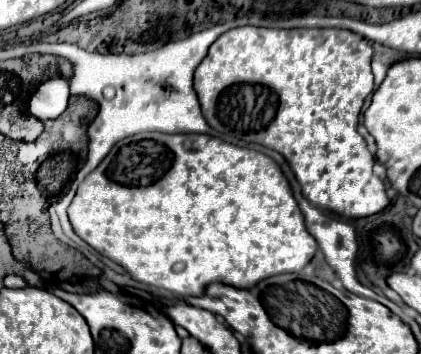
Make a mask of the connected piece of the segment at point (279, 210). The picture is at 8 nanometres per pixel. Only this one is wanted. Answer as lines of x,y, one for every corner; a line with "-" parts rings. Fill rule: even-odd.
144,132
144,134
136,134
130,138
120,140
110,154
106,156
106,160
86,176
86,180
80,184
70,208
68,208
68,216
72,222
74,232
86,242
90,244
94,250
98,250
102,256
118,262
120,266
124,266
130,276
138,282
161,288
164,291
176,292
180,296
202,296
206,284
214,284
214,282
222,282
222,284
230,284
236,288
250,288
254,284
258,284
260,280
268,278
268,276
276,276
276,274
288,274
300,280
300,272
312,258
316,255
318,244
316,240
310,236
310,232
306,230
304,224
304,216
292,196
290,184
284,178
280,166
268,158
266,154
252,150
252,148
240,148
228,142
222,142
218,138
212,138
208,134
160,134
160,132

